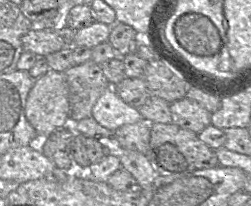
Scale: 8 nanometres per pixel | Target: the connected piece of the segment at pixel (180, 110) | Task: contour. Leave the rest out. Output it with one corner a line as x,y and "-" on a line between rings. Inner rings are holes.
187,98
170,103
172,122
199,134
211,124
211,114
198,102

